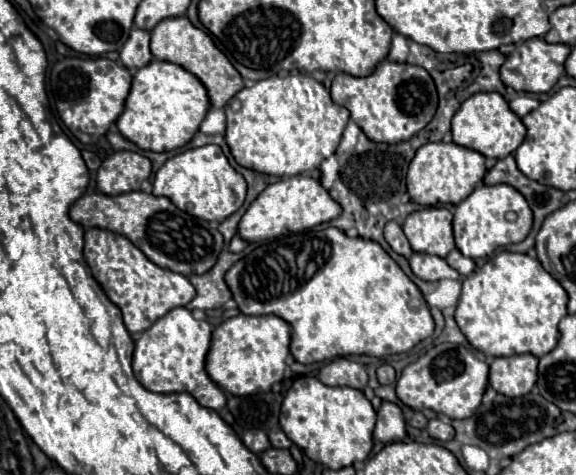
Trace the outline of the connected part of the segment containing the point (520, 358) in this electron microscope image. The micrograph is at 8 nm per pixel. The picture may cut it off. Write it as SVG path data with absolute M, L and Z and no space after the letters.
M531 354L493 358L489 366L489 386L509 398L523 396L537 382L537 362Z

